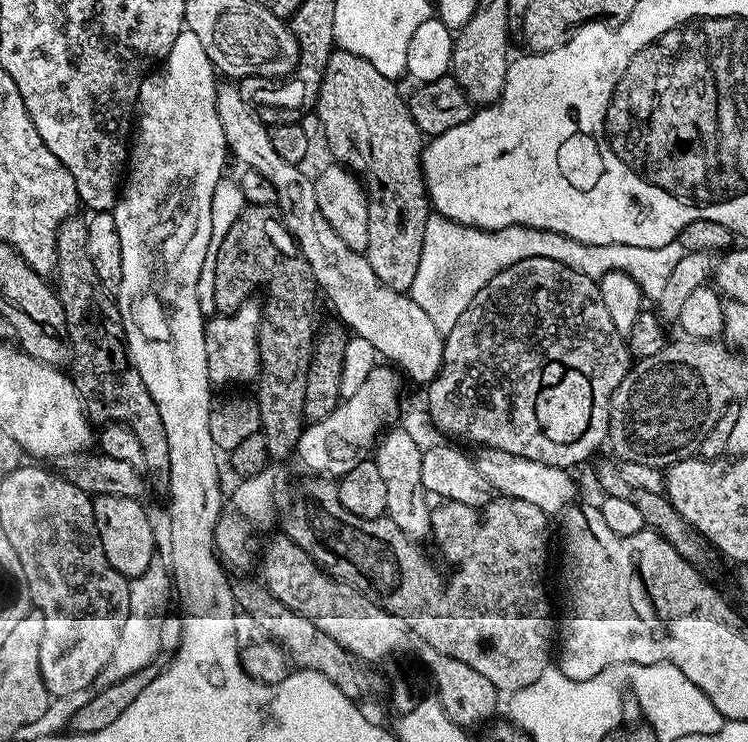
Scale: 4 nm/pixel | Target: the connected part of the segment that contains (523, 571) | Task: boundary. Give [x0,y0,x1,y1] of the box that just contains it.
[286,478,554,694]

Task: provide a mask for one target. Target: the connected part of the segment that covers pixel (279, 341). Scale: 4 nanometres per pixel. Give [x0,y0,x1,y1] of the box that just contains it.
[214,207,317,457]

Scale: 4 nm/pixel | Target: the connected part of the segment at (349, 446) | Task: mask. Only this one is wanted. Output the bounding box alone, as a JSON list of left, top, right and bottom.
[295,364,404,478]

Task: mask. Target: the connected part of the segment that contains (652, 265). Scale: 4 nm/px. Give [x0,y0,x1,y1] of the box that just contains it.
[410,214,684,334]

